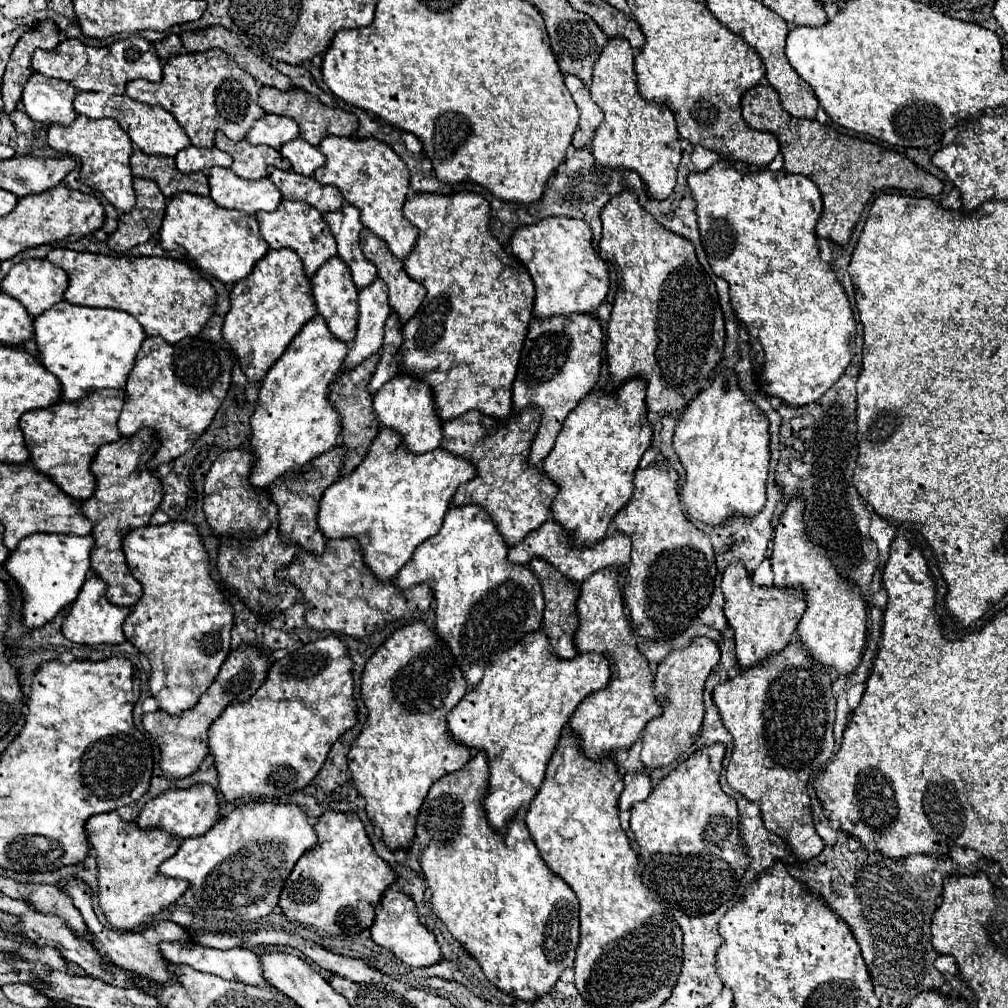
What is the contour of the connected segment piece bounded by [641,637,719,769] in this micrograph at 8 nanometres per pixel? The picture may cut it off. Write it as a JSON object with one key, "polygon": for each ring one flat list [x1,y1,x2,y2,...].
{"polygon":[[697,637,689,647,669,653,657,667,653,693,663,705,661,717,649,721,643,733,641,763,649,769,671,765,695,741,703,721,703,687,711,669,719,663,719,647,709,637]]}

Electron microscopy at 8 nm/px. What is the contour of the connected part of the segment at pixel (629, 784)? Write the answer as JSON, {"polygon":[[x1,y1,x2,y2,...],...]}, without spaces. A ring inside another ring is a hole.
{"polygon":[[637,771,637,773,627,773,623,777,623,783,625,783,625,789,619,797,619,811,627,811,631,809,635,803,639,801,645,801,647,795,651,793,651,781,645,773]]}

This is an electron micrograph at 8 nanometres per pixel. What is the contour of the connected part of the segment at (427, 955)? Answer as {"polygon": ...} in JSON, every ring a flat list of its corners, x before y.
{"polygon":[[387,889,383,893,383,899,379,901,379,905,375,909,375,923,371,925,369,931,371,931,371,939,379,947,391,951,397,959,401,959,411,969,435,965,439,959,439,945,435,941,435,935,419,923,413,899,401,891]]}

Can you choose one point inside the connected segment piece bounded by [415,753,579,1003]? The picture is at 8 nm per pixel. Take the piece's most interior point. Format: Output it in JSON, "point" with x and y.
{"point":[520,922]}

